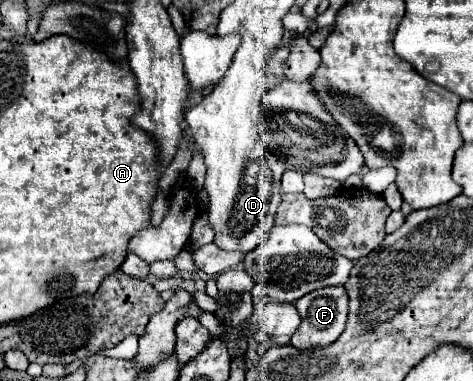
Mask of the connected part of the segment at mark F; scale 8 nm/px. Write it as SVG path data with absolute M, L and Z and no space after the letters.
M320 288L302 296L296 302L296 310L302 318L300 328L292 334L292 346L298 350L312 350L312 348L326 348L334 344L340 334L344 332L348 320L348 294L344 288Z

